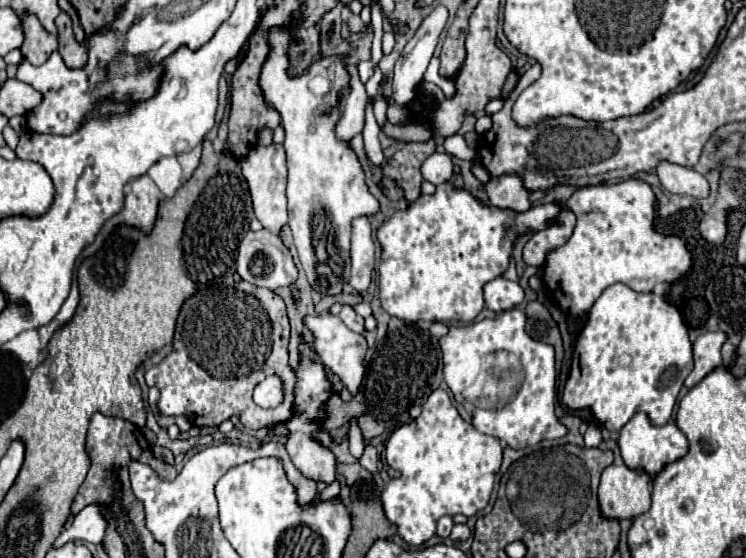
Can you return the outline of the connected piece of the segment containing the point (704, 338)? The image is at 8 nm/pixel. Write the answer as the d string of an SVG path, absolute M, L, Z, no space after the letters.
M715 331L715 333L703 333L695 339L693 343L693 361L695 367L689 373L689 377L685 379L685 387L691 389L693 385L697 385L709 371L713 371L715 367L721 365L721 345L725 343L725 335L723 331Z

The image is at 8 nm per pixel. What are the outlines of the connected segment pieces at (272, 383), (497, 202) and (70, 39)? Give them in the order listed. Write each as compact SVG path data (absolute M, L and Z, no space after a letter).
M269 375L267 379L263 379L253 393L253 401L261 407L277 407L283 401L283 393L281 393L281 381L275 375Z
M503 175L503 177L489 179L487 197L489 197L489 203L497 209L511 209L519 213L525 213L531 209L529 191L523 189L521 179L517 175Z
M61 13L57 19L55 19L55 25L57 25L57 31L59 31L59 53L65 61L67 67L73 67L73 69L79 69L87 63L87 49L83 47L83 43L77 43L75 37L73 37L73 29L71 29L71 19Z

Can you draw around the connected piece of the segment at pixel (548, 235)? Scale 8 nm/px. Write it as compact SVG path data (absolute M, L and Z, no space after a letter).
M561 205L557 221L551 223L547 229L534 233L523 248L523 261L533 267L541 267L545 263L545 255L561 247L573 233L575 227L575 215Z

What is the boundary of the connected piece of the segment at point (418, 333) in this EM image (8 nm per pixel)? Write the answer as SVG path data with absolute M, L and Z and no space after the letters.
M391 319L385 343L373 355L365 371L363 389L355 399L349 401L349 419L359 419L365 441L371 441L373 437L383 433L391 433L393 429L387 427L397 427L409 421L409 407L425 403L427 395L431 395L431 391L435 391L441 381L443 361L437 339L431 337L429 331L419 329L415 323Z

